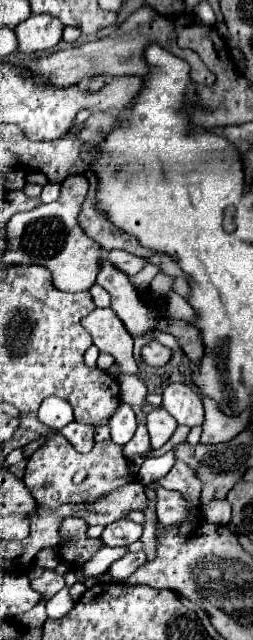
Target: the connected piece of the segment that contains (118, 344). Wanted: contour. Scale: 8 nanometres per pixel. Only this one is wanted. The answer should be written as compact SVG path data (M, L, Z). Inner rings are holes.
M96 308L86 318L82 318L82 326L90 332L92 342L100 352L108 352L116 358L116 366L122 374L138 374L138 364L132 356L134 340L124 332L124 324L112 308Z

